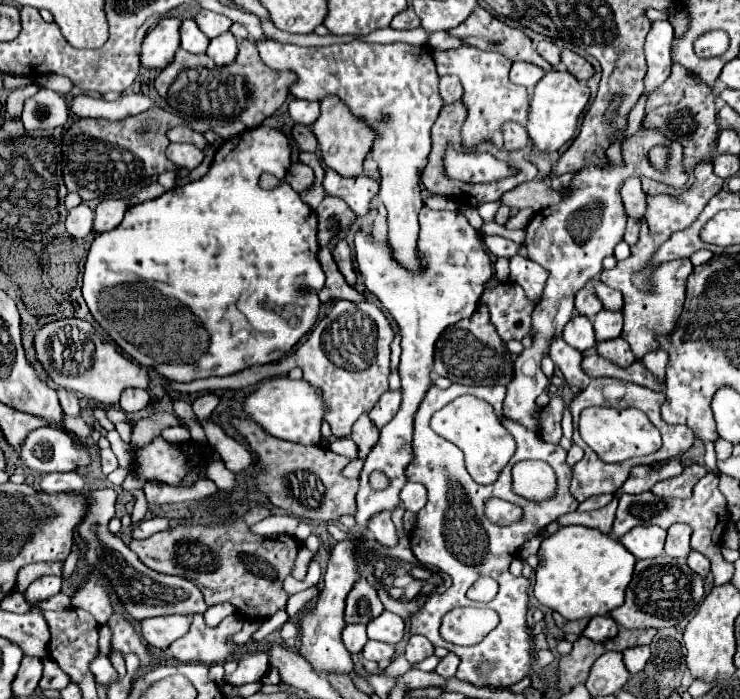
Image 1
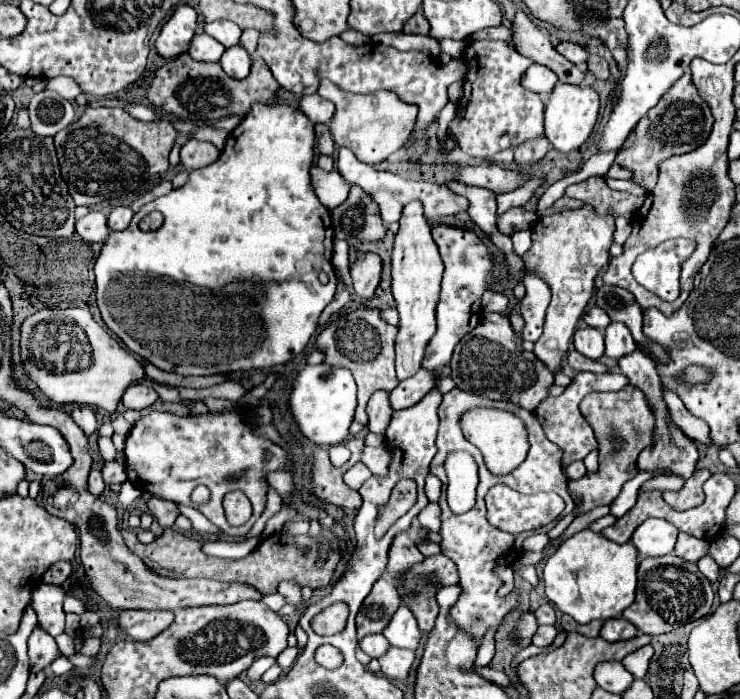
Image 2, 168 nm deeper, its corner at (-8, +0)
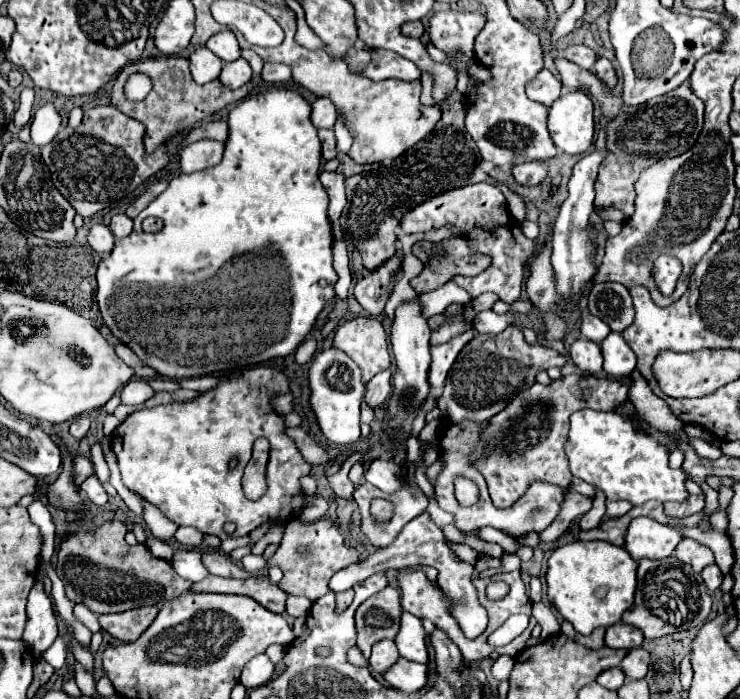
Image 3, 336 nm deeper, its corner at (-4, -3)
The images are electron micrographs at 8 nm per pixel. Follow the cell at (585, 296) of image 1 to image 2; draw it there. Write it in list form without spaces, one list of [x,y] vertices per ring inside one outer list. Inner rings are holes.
[[[592,308],[584,314],[584,322],[592,328],[598,328],[598,330],[604,330],[608,324],[610,324],[610,318],[606,316],[606,312],[602,308]]]

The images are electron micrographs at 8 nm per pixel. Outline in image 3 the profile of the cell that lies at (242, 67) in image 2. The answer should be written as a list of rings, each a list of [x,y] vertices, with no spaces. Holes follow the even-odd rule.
[[[236,59],[236,63],[224,63],[220,73],[220,81],[230,89],[238,89],[250,79],[252,79],[252,69],[246,59],[240,59],[240,61]]]

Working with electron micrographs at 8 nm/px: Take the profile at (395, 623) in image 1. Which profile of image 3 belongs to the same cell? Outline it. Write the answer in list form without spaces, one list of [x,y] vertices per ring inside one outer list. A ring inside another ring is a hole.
[[[402,613],[400,619],[400,631],[394,639],[400,655],[408,661],[418,661],[418,663],[428,663],[428,653],[426,653],[426,633],[422,627],[422,621],[410,613]]]

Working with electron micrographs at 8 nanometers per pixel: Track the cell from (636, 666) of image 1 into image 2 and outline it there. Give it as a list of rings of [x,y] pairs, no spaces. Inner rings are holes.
[[[648,644],[648,646],[644,646],[644,648],[640,648],[640,650],[632,652],[632,654],[628,654],[628,656],[622,660],[622,664],[624,664],[624,668],[626,668],[634,678],[644,678],[646,672],[648,672],[648,662],[650,662],[652,654],[654,654],[654,650],[652,650],[652,646]]]

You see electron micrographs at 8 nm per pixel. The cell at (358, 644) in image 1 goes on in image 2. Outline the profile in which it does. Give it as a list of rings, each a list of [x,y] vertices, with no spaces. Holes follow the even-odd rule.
[[[376,634],[376,636],[366,636],[360,646],[364,648],[364,652],[370,656],[370,658],[380,658],[384,652],[388,652],[390,644],[388,640],[382,636],[382,634]]]

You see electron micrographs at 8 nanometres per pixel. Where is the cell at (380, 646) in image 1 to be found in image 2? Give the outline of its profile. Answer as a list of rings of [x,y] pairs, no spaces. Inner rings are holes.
[[[390,648],[378,662],[380,670],[384,676],[392,680],[406,680],[408,672],[414,664],[414,652],[412,650],[400,650],[400,648]]]

